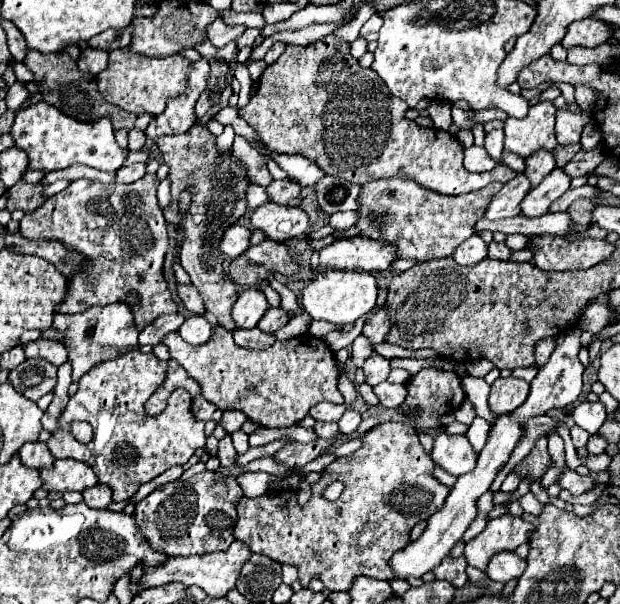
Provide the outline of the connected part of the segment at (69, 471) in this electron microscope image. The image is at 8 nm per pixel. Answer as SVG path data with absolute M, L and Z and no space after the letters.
M76 459L56 461L54 469L44 469L44 471L40 471L40 475L44 481L44 489L50 493L84 491L88 487L98 485L96 473L88 465L84 465Z

